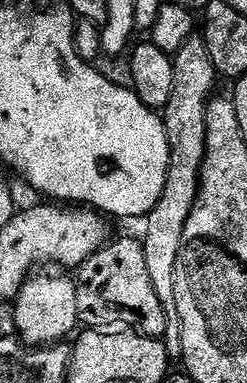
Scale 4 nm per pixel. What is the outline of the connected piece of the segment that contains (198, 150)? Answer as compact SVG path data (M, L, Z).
M193 34L174 54L174 94L162 110L164 129L170 146L170 162L166 170L166 186L162 198L150 210L146 217L148 225L144 228L142 243L146 254L146 270L150 270L150 282L158 290L160 305L167 316L168 329L166 343L169 357L180 356L180 319L176 313L176 295L174 294L174 274L178 266L178 250L182 250L182 230L186 230L186 218L196 201L196 192L200 188L200 171L204 161L204 143L206 142L206 110L208 101L213 99L218 81L218 73L208 53L203 35Z

